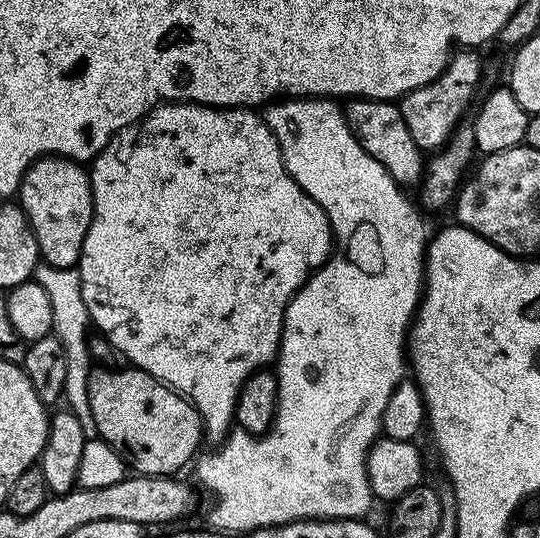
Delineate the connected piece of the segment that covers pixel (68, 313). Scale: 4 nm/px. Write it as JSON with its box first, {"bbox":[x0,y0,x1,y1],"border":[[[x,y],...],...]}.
{"bbox":[33,264,98,440],"border":[[[39,264],[34,270],[33,281],[44,288],[48,301],[52,303],[53,334],[58,337],[60,344],[64,344],[64,357],[68,360],[68,377],[64,380],[65,409],[68,409],[80,420],[80,428],[87,440],[98,437],[96,420],[92,416],[92,404],[88,401],[88,380],[92,369],[90,356],[90,340],[92,337],[92,323],[88,304],[84,304],[84,292],[80,288],[80,276],[77,269],[58,270],[54,266]]]}

